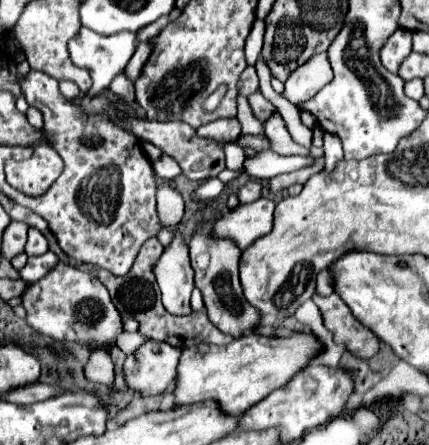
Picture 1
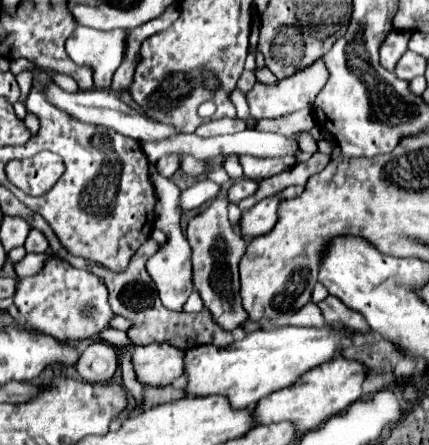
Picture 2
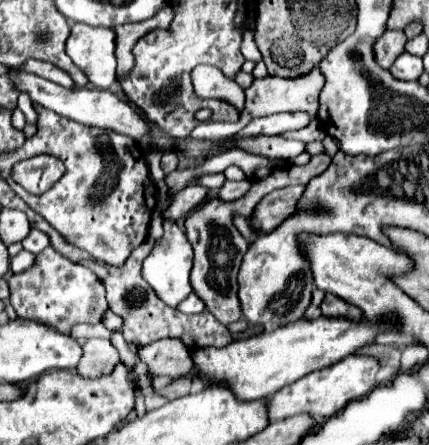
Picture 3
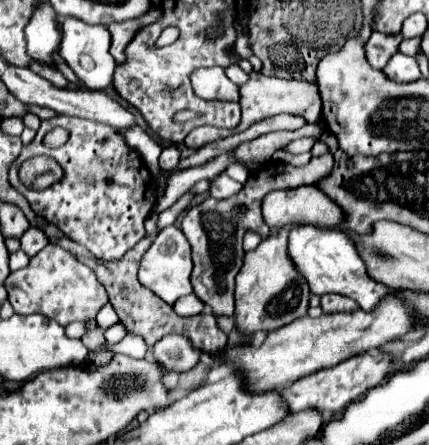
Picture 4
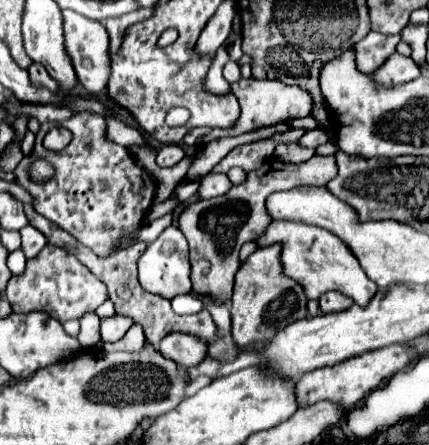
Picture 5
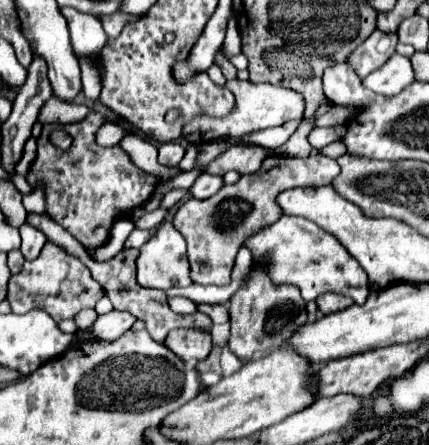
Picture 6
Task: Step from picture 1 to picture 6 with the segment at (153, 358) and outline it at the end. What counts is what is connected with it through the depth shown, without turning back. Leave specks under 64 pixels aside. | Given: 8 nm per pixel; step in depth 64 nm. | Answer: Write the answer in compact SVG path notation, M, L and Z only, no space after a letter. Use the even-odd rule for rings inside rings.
M172 330L166 336L164 346L184 362L200 362L210 354L212 340L210 332L204 330Z

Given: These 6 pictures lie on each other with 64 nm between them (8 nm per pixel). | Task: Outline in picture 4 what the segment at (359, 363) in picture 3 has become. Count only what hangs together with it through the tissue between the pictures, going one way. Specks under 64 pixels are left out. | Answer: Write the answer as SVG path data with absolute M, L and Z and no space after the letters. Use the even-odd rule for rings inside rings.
M364 352L364 354L352 356L352 358L336 364L332 368L318 370L310 376L304 376L304 378L292 382L288 388L280 390L280 396L286 402L290 414L300 412L300 410L308 410L308 408L316 408L324 416L334 416L334 414L342 412L350 402L362 398L370 388L384 382L388 366L390 366L390 356L388 354Z

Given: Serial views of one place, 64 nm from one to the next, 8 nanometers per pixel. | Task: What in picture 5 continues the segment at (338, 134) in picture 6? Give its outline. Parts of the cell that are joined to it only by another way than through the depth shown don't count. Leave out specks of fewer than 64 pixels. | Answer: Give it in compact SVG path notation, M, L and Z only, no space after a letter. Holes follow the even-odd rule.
M316 128L316 130L306 132L306 134L300 138L300 142L298 142L298 144L300 144L302 148L316 148L316 146L320 146L320 144L328 142L328 138L330 138L330 134L328 134L326 130Z

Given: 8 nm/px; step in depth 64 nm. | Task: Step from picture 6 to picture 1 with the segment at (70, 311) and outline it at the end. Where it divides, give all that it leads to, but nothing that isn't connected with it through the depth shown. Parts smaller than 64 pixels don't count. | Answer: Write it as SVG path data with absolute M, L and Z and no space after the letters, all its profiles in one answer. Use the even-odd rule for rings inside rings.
M60 262L44 280L28 284L28 292L22 296L22 306L28 312L26 322L40 334L46 334L62 342L80 344L116 344L116 338L124 332L124 318L110 300L104 284L70 264Z

